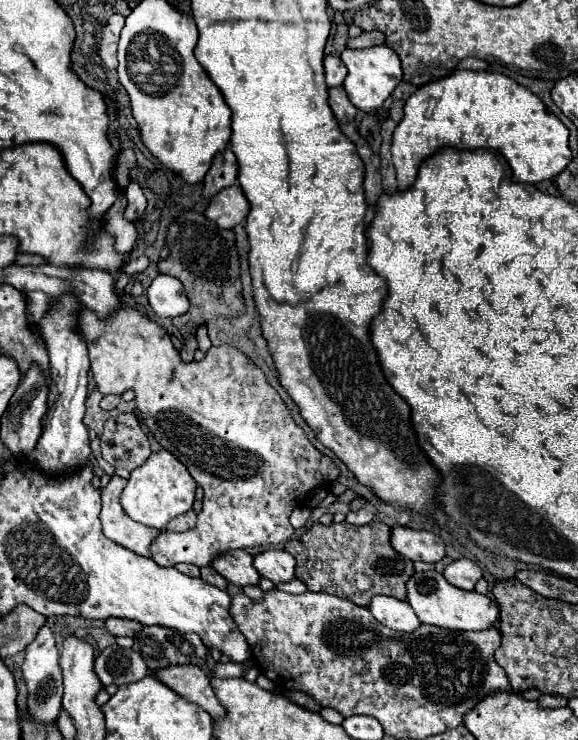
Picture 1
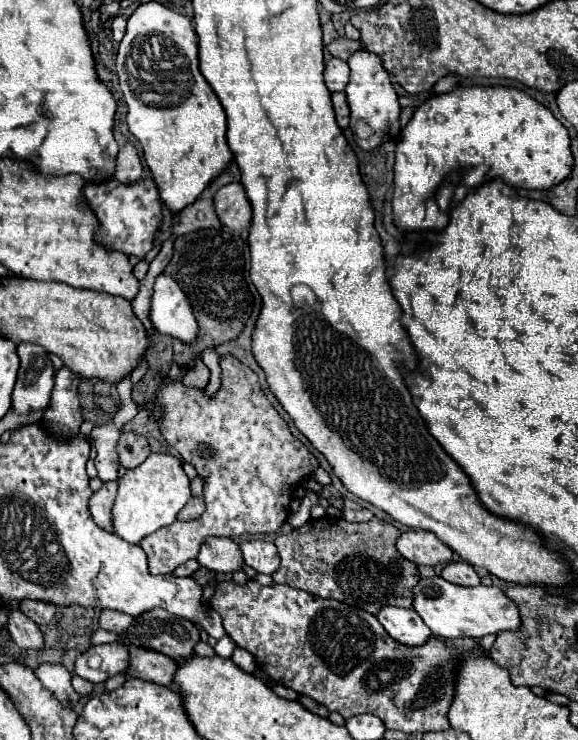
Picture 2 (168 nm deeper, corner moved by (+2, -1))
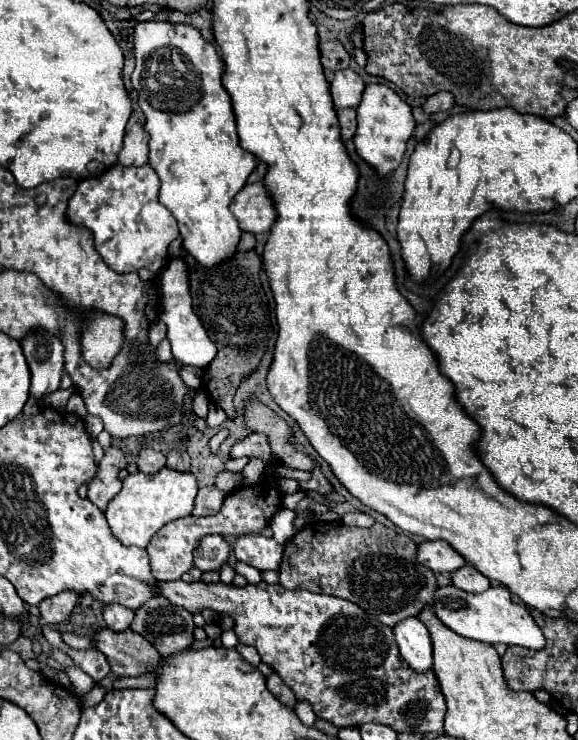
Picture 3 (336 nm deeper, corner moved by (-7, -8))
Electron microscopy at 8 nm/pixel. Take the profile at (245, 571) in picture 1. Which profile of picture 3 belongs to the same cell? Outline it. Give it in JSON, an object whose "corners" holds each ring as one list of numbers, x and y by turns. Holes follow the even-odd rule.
{"corners":[[210,534,198,542,194,550,194,566,200,568,202,572,220,570,220,566,228,562,228,556,230,556,228,542,218,534]]}

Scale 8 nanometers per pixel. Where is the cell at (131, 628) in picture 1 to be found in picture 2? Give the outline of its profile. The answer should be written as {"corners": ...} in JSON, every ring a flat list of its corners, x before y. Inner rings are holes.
{"corners":[[109,609,103,611,101,617,99,617,101,629,113,631,113,633,117,633,117,635,123,635,123,633,127,631,127,627,131,625,131,621,133,621,133,617,125,615,125,613,121,613,121,611,109,611]]}

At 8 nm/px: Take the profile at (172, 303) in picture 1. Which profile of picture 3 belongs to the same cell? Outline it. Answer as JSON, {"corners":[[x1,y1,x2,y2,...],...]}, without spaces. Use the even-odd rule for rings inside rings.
{"corners":[[172,258,164,266,158,284,160,284,160,294,162,294,160,320,166,322,166,326,168,326,166,338,172,344,174,360,178,364,182,364,182,366,196,366,196,368,204,370,210,364,210,360,214,360,216,346,208,338,202,322,198,320,198,316,192,310,192,298,190,298,190,288,188,288,188,268,186,268,186,262,182,258]]}

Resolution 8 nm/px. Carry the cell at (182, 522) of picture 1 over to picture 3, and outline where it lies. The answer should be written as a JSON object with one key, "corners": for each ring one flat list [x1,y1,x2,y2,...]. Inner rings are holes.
{"corners":[[216,486,200,488,198,490,198,496,196,496,196,504,194,504,192,514,194,516,210,516,210,514,216,514,222,508,224,498,226,498,226,494,222,490,218,490]]}

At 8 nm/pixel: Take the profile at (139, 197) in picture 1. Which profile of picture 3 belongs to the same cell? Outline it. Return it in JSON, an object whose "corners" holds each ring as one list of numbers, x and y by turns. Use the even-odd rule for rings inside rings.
{"corners":[[136,122,128,128,118,162,124,166,130,166,130,164,142,166,148,162,148,136,140,122]]}

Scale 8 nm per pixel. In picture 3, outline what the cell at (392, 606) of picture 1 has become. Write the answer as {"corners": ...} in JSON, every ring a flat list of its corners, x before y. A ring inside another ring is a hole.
{"corners":[[406,618,394,626,396,644,402,660,414,672,426,672,432,668,432,642,428,628,418,618]]}

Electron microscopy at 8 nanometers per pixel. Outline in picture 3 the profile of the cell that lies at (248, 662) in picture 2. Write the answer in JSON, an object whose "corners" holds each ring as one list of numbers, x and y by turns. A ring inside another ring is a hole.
{"corners":[[239,643,236,646,236,650,248,663,250,663,255,668,261,663,261,658,253,646]]}

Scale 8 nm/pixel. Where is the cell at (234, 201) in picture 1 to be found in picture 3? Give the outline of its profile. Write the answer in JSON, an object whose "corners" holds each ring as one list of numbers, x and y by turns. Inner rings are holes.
{"corners":[[264,182,246,184,230,204,240,228,250,234,264,234,276,220,276,208]]}

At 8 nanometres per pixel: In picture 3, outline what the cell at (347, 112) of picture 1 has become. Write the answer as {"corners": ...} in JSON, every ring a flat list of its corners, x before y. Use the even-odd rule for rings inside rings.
{"corners":[[344,108,344,110,338,110,336,114,338,114,338,124,340,124,340,138,346,142,356,132,356,110]]}

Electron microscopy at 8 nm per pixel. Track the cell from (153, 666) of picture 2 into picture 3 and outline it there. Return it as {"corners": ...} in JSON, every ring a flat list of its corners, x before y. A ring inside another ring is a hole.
{"corners":[[98,628,94,632,96,648,108,658,116,676,138,676,150,672,160,654,134,630,114,632,110,628]]}

